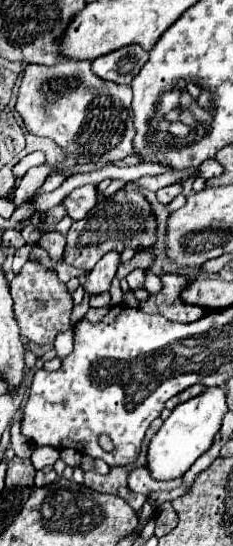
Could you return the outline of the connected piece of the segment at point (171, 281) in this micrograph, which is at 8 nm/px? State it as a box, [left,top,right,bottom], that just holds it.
[141,275,205,323]

